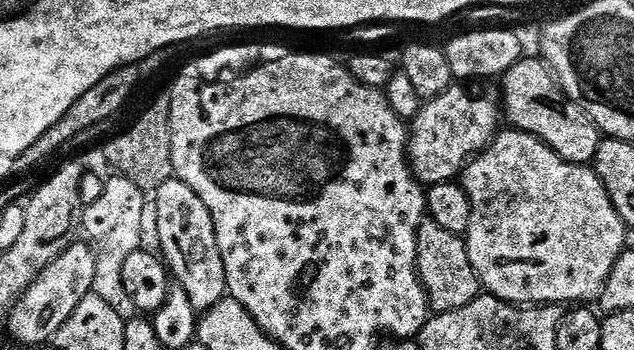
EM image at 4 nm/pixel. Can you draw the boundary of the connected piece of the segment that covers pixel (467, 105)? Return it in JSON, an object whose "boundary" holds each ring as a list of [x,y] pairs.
{"boundary":[[[453,85],[446,93],[427,100],[410,123],[408,161],[421,184],[450,183],[463,176],[464,168],[491,145],[501,130],[501,108],[488,99],[475,99],[464,87]]]}

